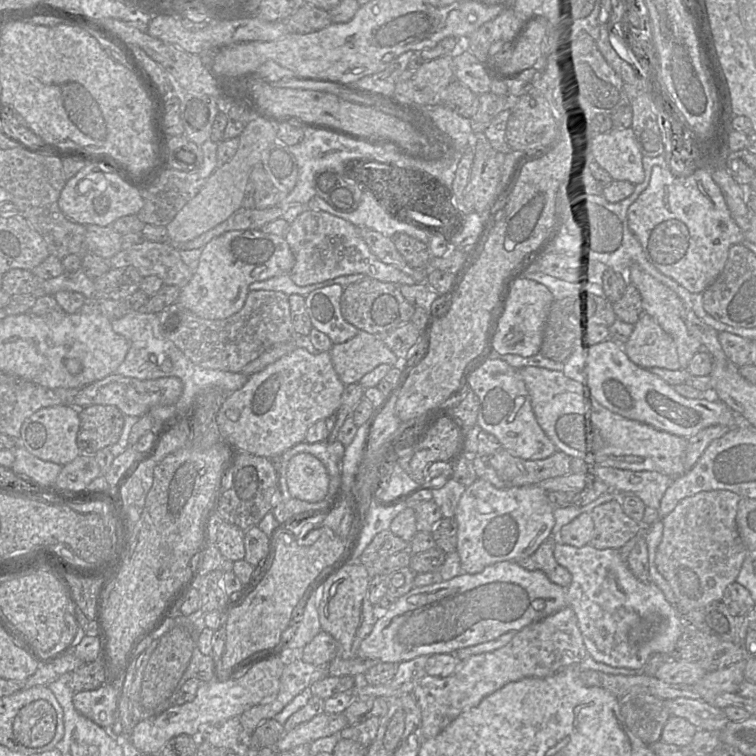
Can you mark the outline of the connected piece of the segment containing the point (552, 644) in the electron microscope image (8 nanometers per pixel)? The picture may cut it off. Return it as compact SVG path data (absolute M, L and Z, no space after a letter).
M570 607L532 623L519 630L504 647L492 652L472 655L461 660L453 674L447 677L425 675L414 686L411 694L421 710L421 733L424 739L435 737L460 714L478 705L485 697L510 682L529 677L547 677L569 666L577 666L589 656L575 612Z

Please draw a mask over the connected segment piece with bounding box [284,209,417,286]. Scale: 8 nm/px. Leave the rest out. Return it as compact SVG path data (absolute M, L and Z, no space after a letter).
M306 210L290 224L284 238L295 258L295 264L288 276L298 286L307 286L352 274L366 274L380 282L395 285L417 283L398 268L379 260L361 237L359 228L330 213Z

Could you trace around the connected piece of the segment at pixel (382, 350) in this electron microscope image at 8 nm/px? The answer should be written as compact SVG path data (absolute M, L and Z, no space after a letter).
M359 331L352 339L334 344L330 351L334 369L345 386L360 379L381 364L404 371L408 358L400 360L378 335Z

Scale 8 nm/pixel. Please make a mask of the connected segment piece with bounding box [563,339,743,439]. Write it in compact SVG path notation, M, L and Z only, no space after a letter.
M614 339L592 346L582 344L565 361L563 373L587 386L597 399L615 412L687 439L713 425L737 426L743 421L720 400L681 396L659 376L636 365L625 353L623 345Z

